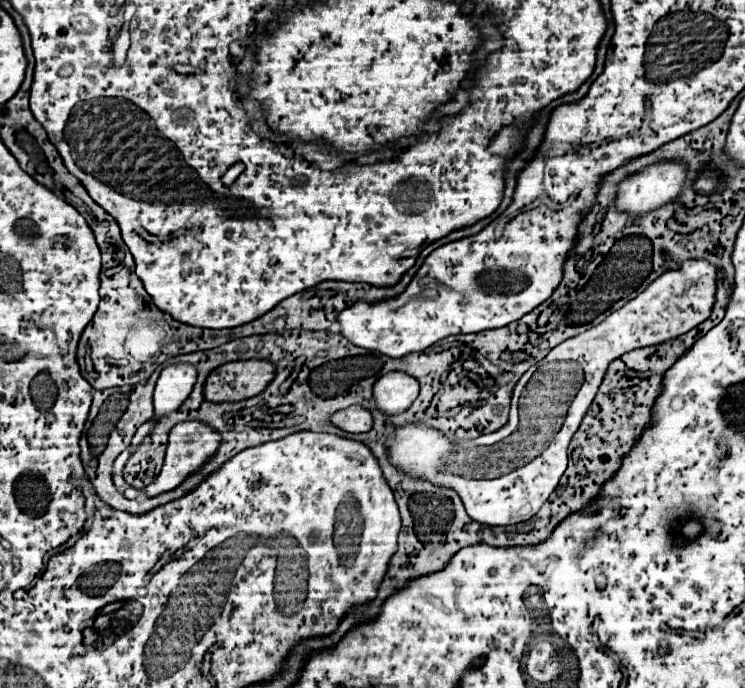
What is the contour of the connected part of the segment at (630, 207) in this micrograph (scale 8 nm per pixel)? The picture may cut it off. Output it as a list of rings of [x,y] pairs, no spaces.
[[[656,163],[618,185],[616,207],[634,215],[648,213],[680,195],[686,181],[686,167],[680,163]]]

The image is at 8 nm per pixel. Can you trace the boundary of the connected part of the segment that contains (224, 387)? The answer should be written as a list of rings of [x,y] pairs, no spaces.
[[[262,359],[226,363],[208,375],[204,397],[214,403],[256,397],[268,387],[268,383],[274,379],[274,373],[276,367]]]

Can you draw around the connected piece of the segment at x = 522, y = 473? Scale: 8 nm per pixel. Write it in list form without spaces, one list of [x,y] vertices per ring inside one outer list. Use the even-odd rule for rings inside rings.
[[[688,259],[684,261],[680,271],[664,271],[636,299],[628,301],[624,307],[610,313],[600,325],[572,339],[566,339],[564,343],[556,345],[542,361],[532,365],[514,387],[510,419],[504,425],[504,429],[468,441],[450,441],[446,435],[442,435],[438,429],[426,423],[406,423],[396,427],[394,433],[390,433],[384,441],[388,461],[398,471],[406,473],[410,479],[430,481],[432,485],[456,491],[464,503],[466,513],[482,525],[506,527],[528,521],[548,501],[548,495],[556,489],[562,473],[566,471],[568,443],[580,427],[590,403],[594,401],[594,395],[604,379],[608,365],[624,353],[630,353],[640,347],[658,345],[668,339],[676,339],[704,323],[710,317],[716,301],[716,281],[718,267],[706,259]],[[500,433],[508,433],[508,439],[500,441]]]

